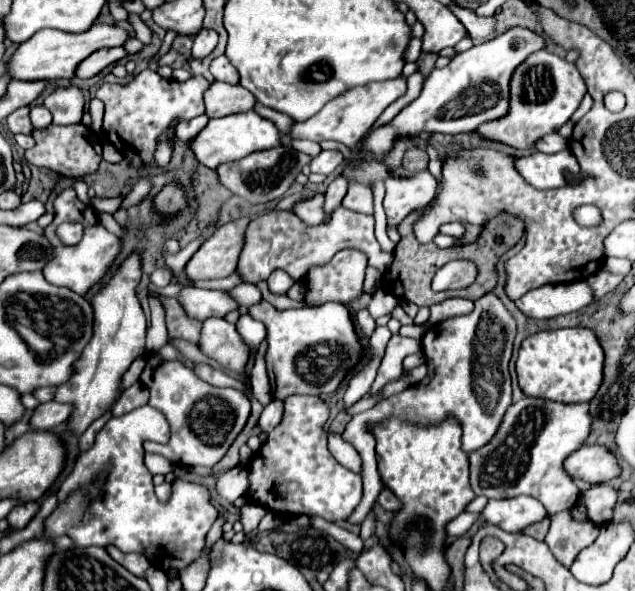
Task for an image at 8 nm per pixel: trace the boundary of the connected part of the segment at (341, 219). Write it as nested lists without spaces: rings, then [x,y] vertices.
[[[344,206],[332,212],[332,220],[326,226],[307,226],[291,211],[270,210],[256,216],[246,230],[246,246],[240,254],[238,272],[246,284],[268,280],[274,270],[284,270],[292,278],[302,280],[312,264],[326,264],[338,250],[356,248],[368,256],[368,265],[385,272],[392,262],[392,253],[384,253],[374,238],[374,216],[366,216]]]

